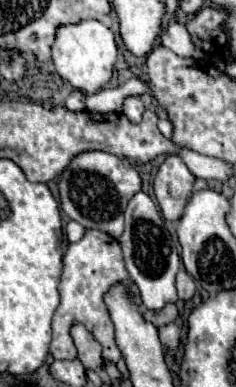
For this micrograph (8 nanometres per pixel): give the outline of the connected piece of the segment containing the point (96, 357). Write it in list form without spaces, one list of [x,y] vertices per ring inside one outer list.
[[[74,324],[70,330],[70,336],[78,350],[78,360],[84,364],[84,368],[100,368],[104,362],[102,348],[94,340],[94,336],[82,324]]]

